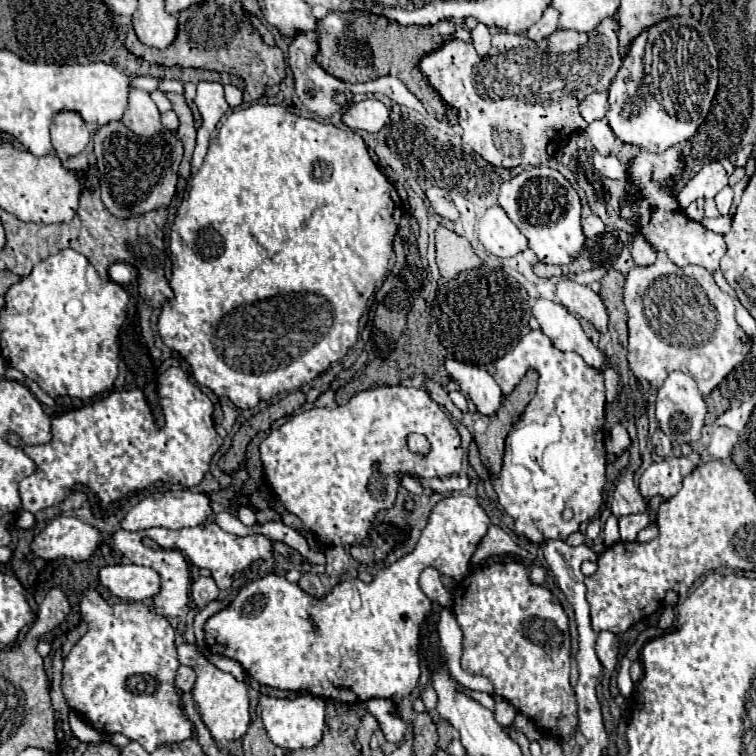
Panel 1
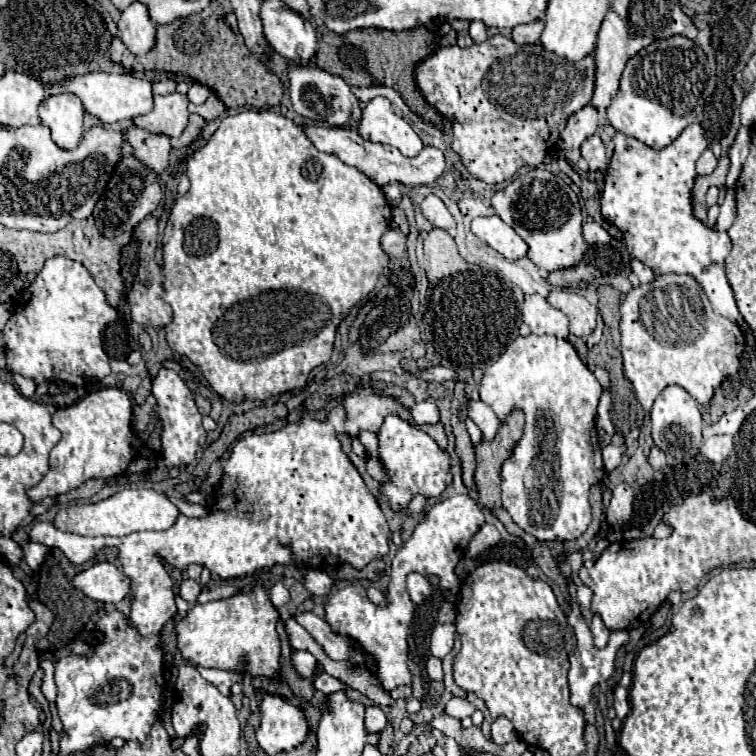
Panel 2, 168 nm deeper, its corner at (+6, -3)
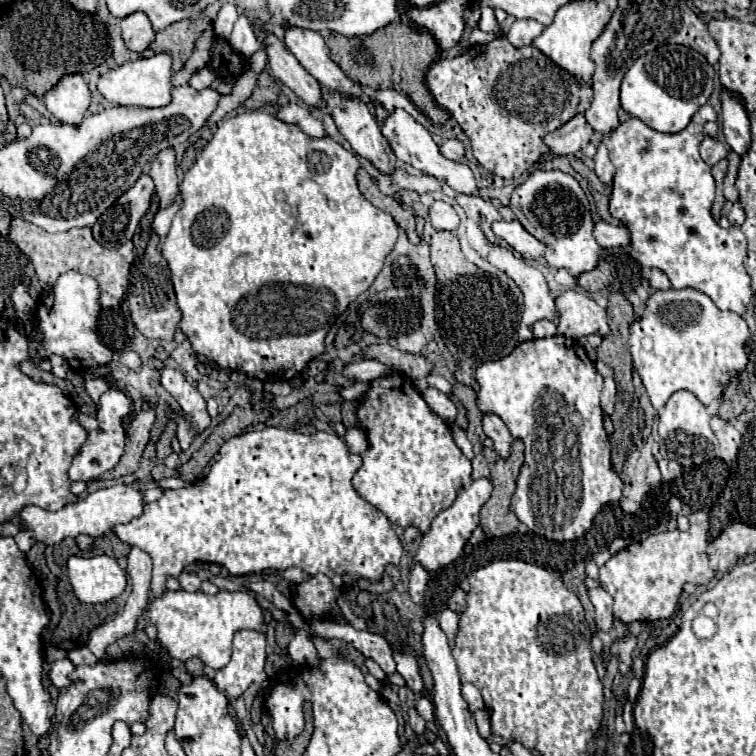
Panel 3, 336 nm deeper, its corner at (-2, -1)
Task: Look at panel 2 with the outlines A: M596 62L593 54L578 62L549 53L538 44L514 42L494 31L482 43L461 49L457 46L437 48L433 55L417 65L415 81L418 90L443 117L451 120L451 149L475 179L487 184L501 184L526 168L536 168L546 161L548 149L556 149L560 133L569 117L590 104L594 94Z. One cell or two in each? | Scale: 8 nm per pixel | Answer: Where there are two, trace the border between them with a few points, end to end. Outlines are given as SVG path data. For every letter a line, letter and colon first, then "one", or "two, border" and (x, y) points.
A: one

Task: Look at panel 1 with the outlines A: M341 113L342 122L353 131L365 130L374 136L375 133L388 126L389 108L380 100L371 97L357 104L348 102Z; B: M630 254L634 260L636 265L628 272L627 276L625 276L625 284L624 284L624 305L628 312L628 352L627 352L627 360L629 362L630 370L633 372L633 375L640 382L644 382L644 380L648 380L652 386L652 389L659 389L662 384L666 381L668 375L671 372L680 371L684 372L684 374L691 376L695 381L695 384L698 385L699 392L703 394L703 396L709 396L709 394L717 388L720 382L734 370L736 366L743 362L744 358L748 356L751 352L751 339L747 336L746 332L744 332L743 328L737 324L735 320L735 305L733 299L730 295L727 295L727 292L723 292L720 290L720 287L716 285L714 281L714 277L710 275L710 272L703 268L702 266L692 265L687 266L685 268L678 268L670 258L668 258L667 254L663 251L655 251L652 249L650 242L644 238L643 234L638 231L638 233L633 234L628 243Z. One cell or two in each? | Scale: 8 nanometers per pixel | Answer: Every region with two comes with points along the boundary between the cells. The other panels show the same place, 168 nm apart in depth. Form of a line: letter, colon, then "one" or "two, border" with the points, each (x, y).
A: one
B: two, border (657, 251), (652, 263), (636, 265)

